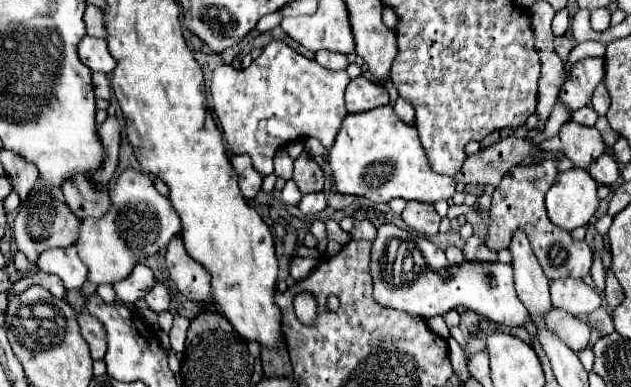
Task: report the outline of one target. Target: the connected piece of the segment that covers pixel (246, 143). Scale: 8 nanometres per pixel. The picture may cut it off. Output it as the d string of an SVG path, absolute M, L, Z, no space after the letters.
M272 41L246 69L238 71L232 65L216 67L210 79L210 95L212 109L232 153L248 153L256 171L270 175L274 171L272 159L282 145L316 137L326 149L332 147L340 123L348 115L344 107L348 83L346 71L324 69L314 59L292 51L284 41Z

